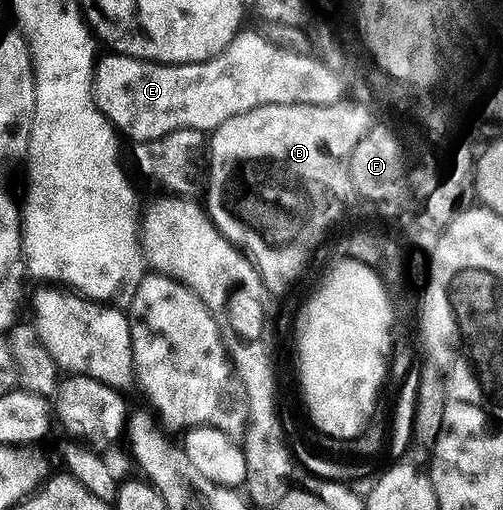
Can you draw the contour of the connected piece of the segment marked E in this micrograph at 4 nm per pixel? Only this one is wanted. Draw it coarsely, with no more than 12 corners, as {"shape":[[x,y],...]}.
{"shape":[[238,33],[169,66],[108,53],[95,103],[124,139],[213,132],[262,106],[332,106],[318,57]]}

